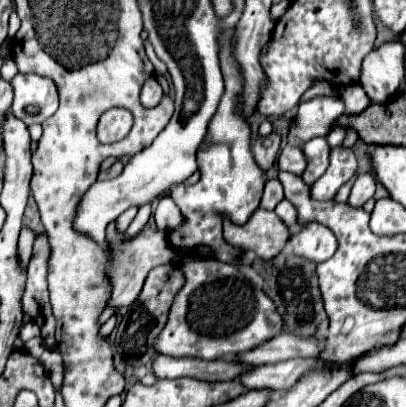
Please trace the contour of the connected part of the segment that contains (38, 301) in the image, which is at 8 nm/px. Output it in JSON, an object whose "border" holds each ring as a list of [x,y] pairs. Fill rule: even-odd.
{"border":[[[40,233],[34,239],[32,257],[28,263],[28,285],[24,293],[24,315],[28,315],[42,331],[44,345],[54,347],[54,315],[48,301],[48,261],[50,261],[50,243],[48,235]]]}

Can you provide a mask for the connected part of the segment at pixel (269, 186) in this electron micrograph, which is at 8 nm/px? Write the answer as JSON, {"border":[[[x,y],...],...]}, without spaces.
{"border":[[[268,179],[264,185],[264,195],[260,201],[260,207],[264,209],[274,209],[280,201],[284,199],[284,191],[282,191],[282,183],[278,179]]]}

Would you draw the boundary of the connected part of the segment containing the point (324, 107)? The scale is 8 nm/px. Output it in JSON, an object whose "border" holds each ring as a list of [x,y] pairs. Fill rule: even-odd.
{"border":[[[314,97],[300,103],[296,123],[288,133],[288,143],[302,147],[312,137],[324,137],[330,125],[344,113],[344,101],[340,97]]]}

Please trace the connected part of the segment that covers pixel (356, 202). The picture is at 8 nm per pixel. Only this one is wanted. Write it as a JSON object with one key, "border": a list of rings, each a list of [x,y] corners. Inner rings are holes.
{"border":[[[364,173],[364,175],[360,175],[354,181],[354,187],[352,187],[348,203],[352,207],[362,207],[370,197],[374,197],[374,191],[376,191],[376,179],[374,179],[374,175],[372,173]]]}

